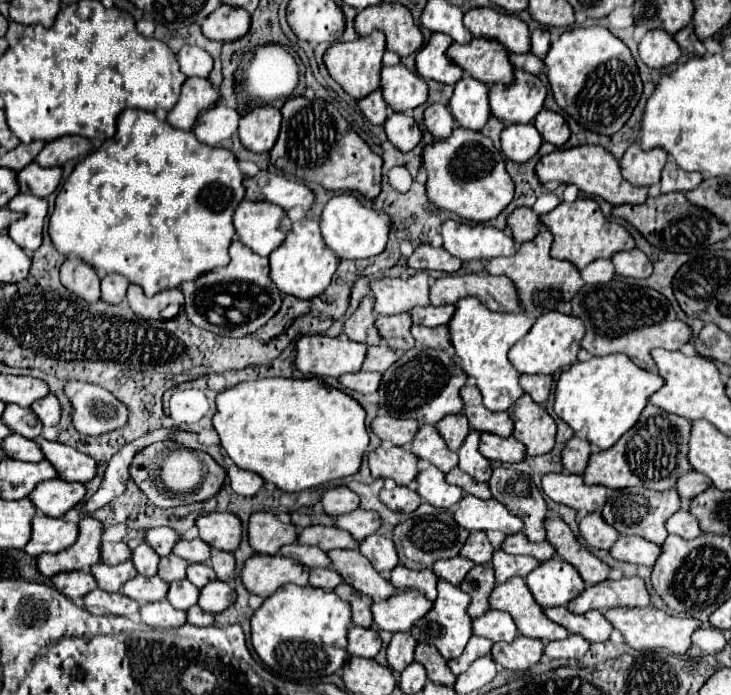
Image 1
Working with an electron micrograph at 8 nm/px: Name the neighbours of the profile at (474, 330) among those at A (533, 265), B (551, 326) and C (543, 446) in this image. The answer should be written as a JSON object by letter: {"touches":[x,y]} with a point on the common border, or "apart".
{"A":{"touches":[527,315]},"B":{"touches":[513,345]},"C":{"touches":[516,401]}}

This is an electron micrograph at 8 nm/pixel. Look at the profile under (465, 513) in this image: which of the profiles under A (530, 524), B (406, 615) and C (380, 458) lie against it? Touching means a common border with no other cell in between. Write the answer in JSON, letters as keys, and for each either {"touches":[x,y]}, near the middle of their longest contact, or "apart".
{"A":{"touches":[509,511]},"B":"apart","C":"apart"}

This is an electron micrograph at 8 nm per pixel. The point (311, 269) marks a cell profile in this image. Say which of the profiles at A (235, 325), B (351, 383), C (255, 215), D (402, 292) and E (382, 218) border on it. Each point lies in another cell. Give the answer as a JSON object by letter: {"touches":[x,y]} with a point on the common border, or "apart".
{"A":{"touches":[272,279]},"B":"apart","C":{"touches":[283,241]},"D":"apart","E":{"touches":[326,243]}}

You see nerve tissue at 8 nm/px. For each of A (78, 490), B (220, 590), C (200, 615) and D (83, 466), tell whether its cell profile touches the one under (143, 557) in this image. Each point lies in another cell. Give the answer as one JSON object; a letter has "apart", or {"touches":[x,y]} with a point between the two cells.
{"A":"apart","B":"apart","C":"apart","D":"apart"}

